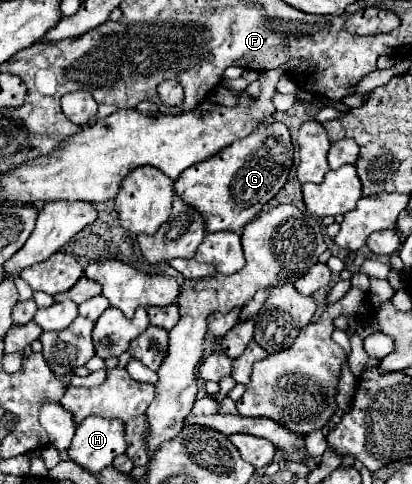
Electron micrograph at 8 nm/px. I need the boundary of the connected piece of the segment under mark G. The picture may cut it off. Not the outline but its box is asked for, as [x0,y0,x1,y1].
[174,122,292,232]

